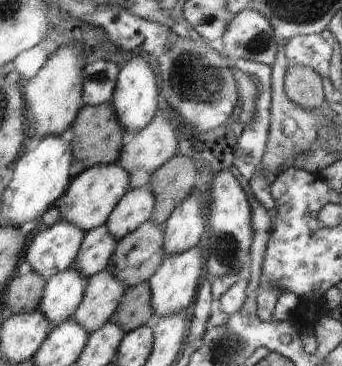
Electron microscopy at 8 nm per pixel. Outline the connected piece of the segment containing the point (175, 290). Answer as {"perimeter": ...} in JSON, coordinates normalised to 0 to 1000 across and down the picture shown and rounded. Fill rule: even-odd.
{"perimeter":[[[579,672],[529,697],[482,699],[471,732],[439,760],[450,872],[523,861],[570,809],[588,754],[588,689]]]}

